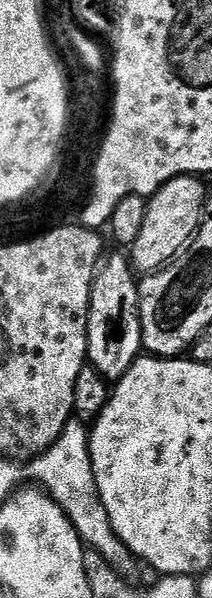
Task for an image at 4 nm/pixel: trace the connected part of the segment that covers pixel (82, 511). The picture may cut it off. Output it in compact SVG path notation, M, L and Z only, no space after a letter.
M70 420L66 428L56 437L56 441L47 447L35 459L32 470L36 473L36 478L41 482L49 498L60 505L72 523L72 528L85 547L91 553L102 556L110 568L121 576L129 576L138 567L138 559L130 552L126 544L114 532L110 520L104 511L104 505L100 503L100 496L96 492L96 481L92 471L92 461L88 451L89 427L79 420Z

